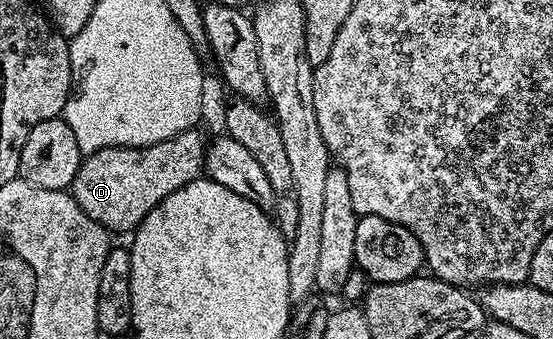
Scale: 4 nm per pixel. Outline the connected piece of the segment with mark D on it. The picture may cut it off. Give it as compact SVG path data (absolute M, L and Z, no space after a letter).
M193 128L153 146L111 146L87 155L81 161L72 181L70 187L72 199L76 201L78 208L82 208L82 212L86 212L86 216L90 216L90 220L94 220L113 235L124 233L127 235L135 231L136 227L142 224L144 217L158 204L162 204L166 196L170 196L170 192L178 192L178 188L201 177L206 138L203 138L200 132L199 129Z

